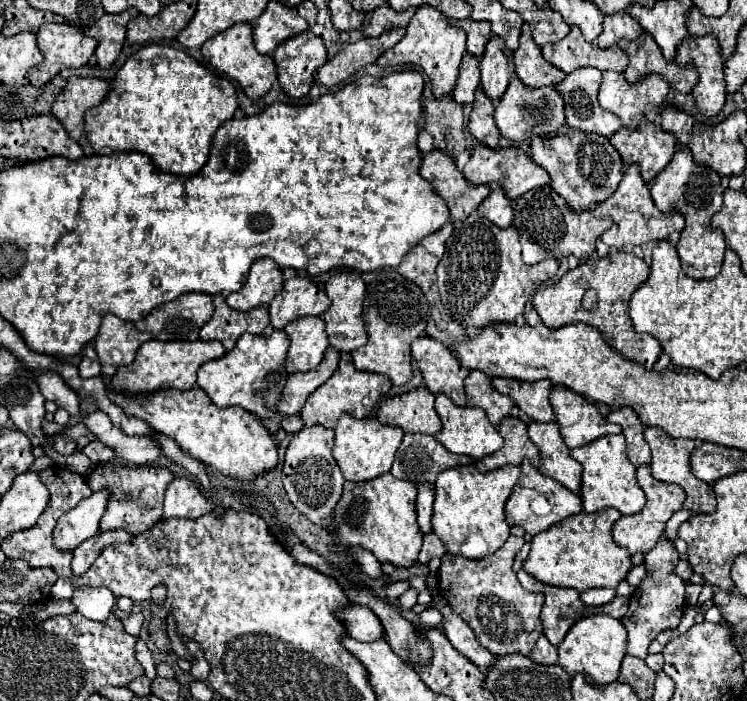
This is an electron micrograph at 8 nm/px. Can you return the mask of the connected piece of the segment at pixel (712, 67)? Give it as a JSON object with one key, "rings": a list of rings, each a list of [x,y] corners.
{"rings":[[[713,34],[699,38],[687,36],[679,48],[675,62],[685,66],[693,62],[699,78],[693,88],[693,100],[705,116],[715,116],[725,104],[725,80],[723,80],[723,56],[719,40]]]}

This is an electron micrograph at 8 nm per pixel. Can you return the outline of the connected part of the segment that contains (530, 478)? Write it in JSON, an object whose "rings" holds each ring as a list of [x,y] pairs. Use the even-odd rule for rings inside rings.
{"rings":[[[529,460],[521,462],[519,482],[513,488],[513,492],[507,500],[507,506],[505,506],[505,518],[507,518],[509,526],[521,526],[525,532],[535,536],[535,534],[551,528],[553,524],[561,522],[563,518],[579,514],[581,510],[583,510],[581,508],[581,498],[575,492],[561,486],[557,480],[543,476],[537,468],[531,466]]]}

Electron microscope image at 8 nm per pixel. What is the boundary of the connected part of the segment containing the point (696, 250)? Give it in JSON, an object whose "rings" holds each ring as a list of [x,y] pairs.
{"rings":[[[679,146],[669,160],[669,164],[655,176],[655,180],[649,182],[651,196],[661,212],[679,210],[685,216],[685,230],[681,232],[681,238],[677,242],[677,254],[681,260],[683,270],[697,280],[713,278],[719,274],[723,264],[723,254],[727,248],[727,242],[719,230],[711,228],[711,216],[721,208],[723,204],[723,186],[721,176],[715,174],[711,168],[699,164],[693,160],[693,154],[689,148]]]}

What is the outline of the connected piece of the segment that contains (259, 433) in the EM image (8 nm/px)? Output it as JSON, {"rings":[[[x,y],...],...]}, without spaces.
{"rings":[[[199,386],[187,392],[167,390],[155,392],[151,396],[115,396],[115,392],[109,394],[113,396],[111,400],[115,400],[115,404],[127,412],[127,416],[137,416],[157,432],[173,436],[183,452],[219,470],[223,476],[251,482],[263,472],[271,472],[279,462],[275,440],[255,414],[243,408],[219,410]]]}

